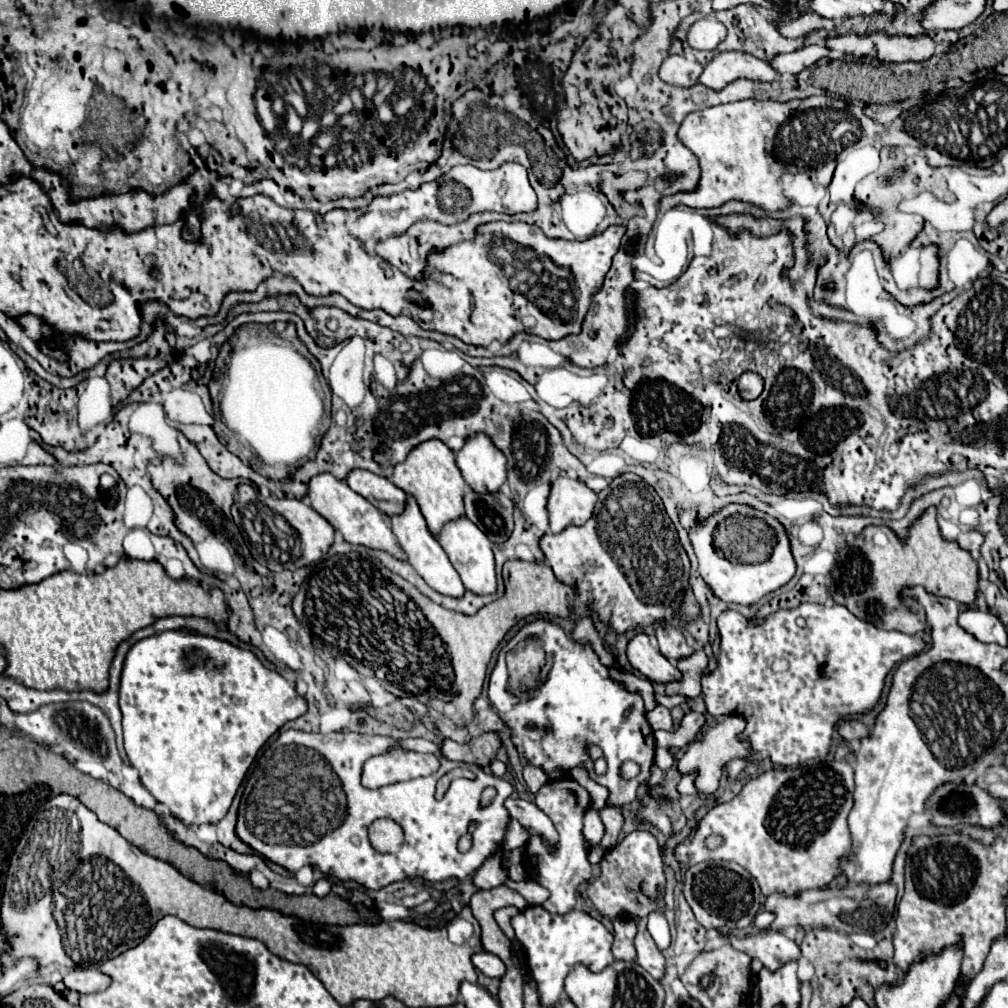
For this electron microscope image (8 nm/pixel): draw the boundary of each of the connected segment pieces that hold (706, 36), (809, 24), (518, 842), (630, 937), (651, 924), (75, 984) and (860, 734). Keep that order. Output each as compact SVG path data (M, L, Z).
M714 18L698 20L688 32L688 44L696 50L714 50L726 36L724 24Z
M812 12L812 14L802 14L800 18L796 18L796 20L788 22L788 24L778 26L778 30L786 38L804 38L814 30L834 30L834 22L826 20L822 16L816 16Z
M510 820L508 832L506 832L506 840L504 840L504 850L512 850L512 848L522 846L524 840L528 840L526 834L528 834L528 832L526 832L516 820Z
M616 918L614 920L612 954L616 960L628 960L628 962L636 960L634 936L636 936L636 922L632 918Z
M662 912L648 914L648 932L660 950L666 950L670 946L670 928Z
M74 968L64 976L64 986L78 994L94 994L106 990L110 986L110 978L96 968Z
M844 720L844 722L840 722L838 732L840 732L840 736L842 736L844 740L848 740L848 742L852 742L852 740L862 740L864 736L870 736L870 730L868 730L862 722L858 722L858 720Z

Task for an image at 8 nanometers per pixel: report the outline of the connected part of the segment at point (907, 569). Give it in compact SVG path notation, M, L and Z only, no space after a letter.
M928 508L924 516L910 528L906 542L900 542L886 526L868 526L854 540L854 546L842 550L830 580L830 596L860 620L870 622L882 630L918 634L924 632L926 618L920 612L912 612L918 602L902 596L902 590L922 586L926 592L936 596L952 598L960 604L972 604L978 592L978 566L970 552L962 550L956 542L946 542L940 536L936 510Z

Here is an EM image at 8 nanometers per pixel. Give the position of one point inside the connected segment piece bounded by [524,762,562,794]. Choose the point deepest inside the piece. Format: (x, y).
(535, 777)

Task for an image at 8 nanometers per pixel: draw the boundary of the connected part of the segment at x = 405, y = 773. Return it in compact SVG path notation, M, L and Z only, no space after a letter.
M396 748L364 762L362 784L364 788L374 790L388 784L412 780L418 776L430 776L438 770L438 766L440 762L434 754L418 754Z

